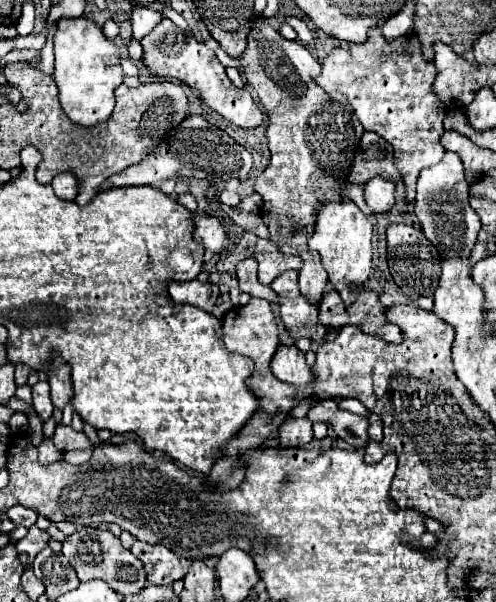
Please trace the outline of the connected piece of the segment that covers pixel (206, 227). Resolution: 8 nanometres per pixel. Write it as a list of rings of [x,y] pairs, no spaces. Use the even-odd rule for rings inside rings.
[[[207,214],[193,216],[193,222],[195,222],[195,232],[193,232],[195,242],[199,242],[207,252],[219,254],[227,244],[227,234],[221,222]]]

